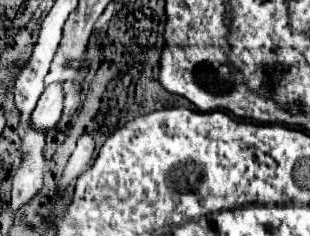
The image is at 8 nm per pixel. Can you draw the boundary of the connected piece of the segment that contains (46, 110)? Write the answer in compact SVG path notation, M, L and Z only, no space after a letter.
M53 83L43 91L43 95L33 111L33 117L31 117L31 125L39 133L49 133L51 129L55 129L55 125L61 117L61 111L63 111L63 93L61 91L63 91L61 83Z

